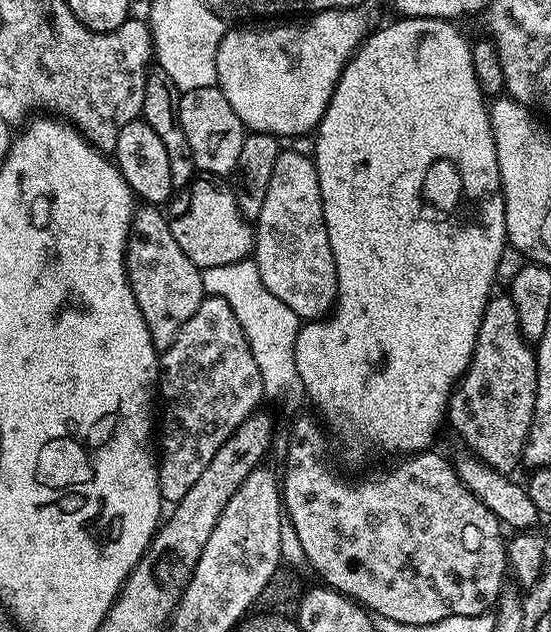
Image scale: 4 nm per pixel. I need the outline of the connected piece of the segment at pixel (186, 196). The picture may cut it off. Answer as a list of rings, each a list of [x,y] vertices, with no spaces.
[[[196,178],[186,188],[178,189],[169,204],[173,239],[177,246],[181,246],[185,258],[189,258],[189,262],[201,270],[229,266],[229,262],[241,262],[248,259],[255,250],[252,221],[239,209],[234,191],[223,184],[226,183],[211,178]]]

